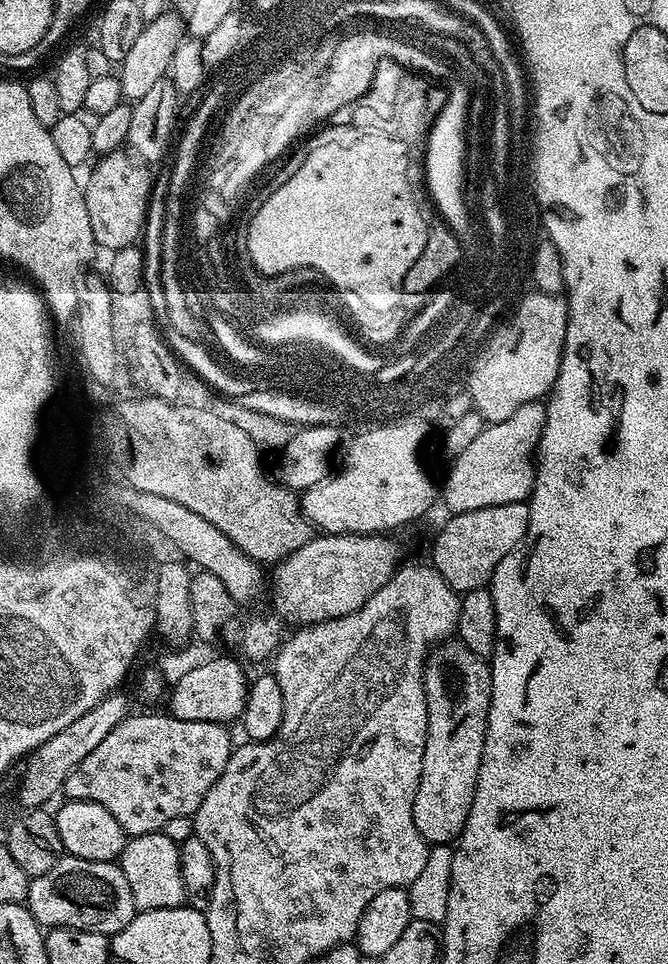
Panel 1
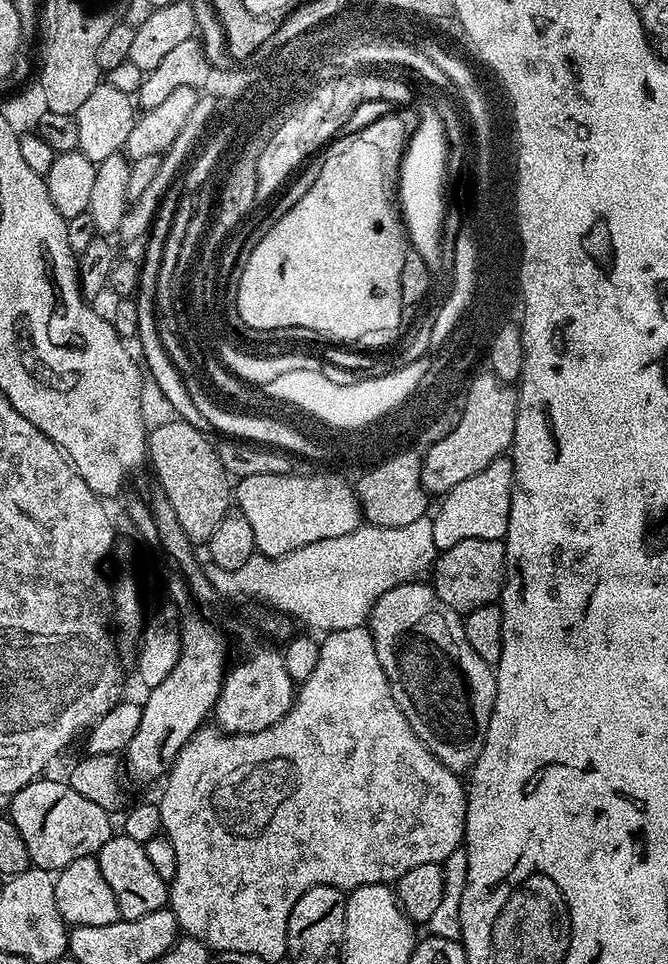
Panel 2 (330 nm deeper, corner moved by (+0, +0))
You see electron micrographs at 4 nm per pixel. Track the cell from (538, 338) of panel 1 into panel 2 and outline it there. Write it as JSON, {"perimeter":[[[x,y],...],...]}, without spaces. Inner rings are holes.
{"perimeter":[[[482,378],[472,388],[472,396],[468,396],[466,406],[462,410],[464,420],[457,420],[456,425],[448,440],[444,440],[433,449],[432,456],[427,456],[424,484],[426,490],[433,497],[443,497],[444,493],[454,490],[458,482],[466,482],[466,478],[471,478],[473,474],[478,474],[478,470],[486,470],[490,462],[494,462],[499,456],[505,455],[511,449],[514,438],[514,422],[516,421],[516,411],[518,410],[517,389],[511,383],[496,378]]]}

